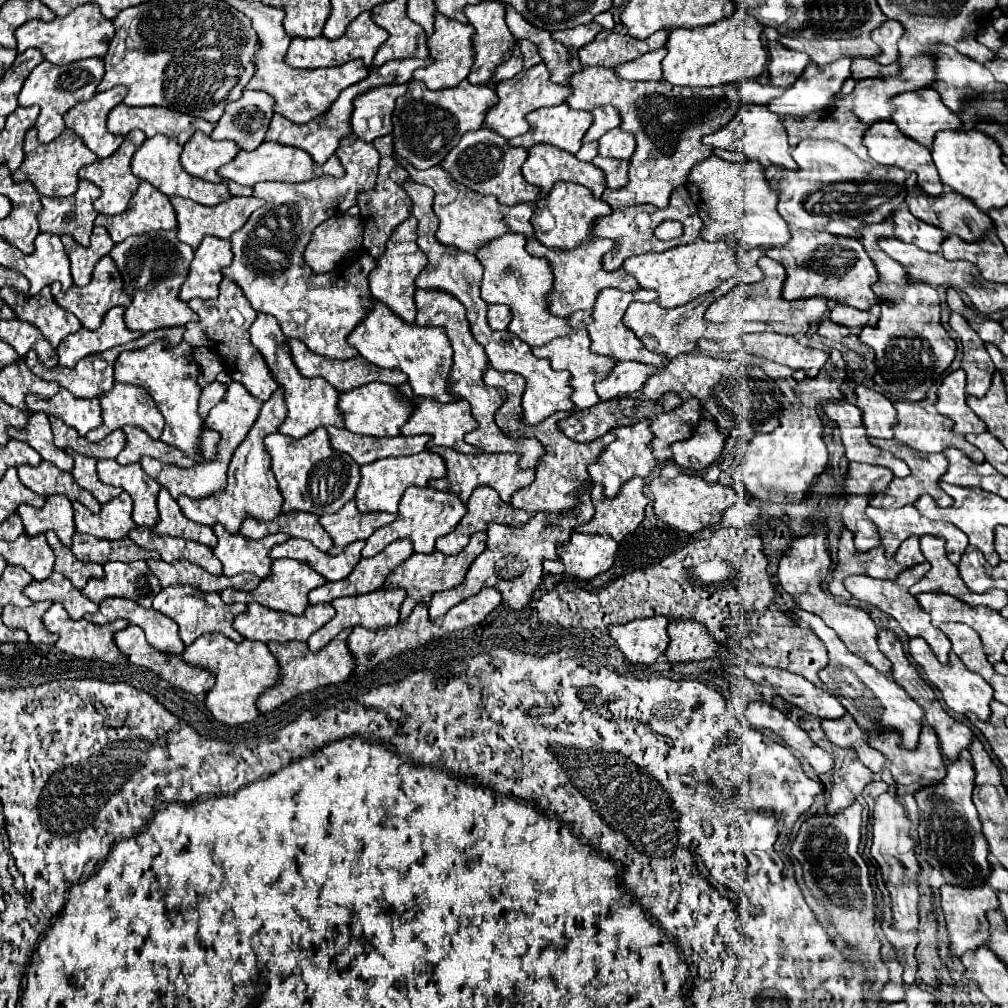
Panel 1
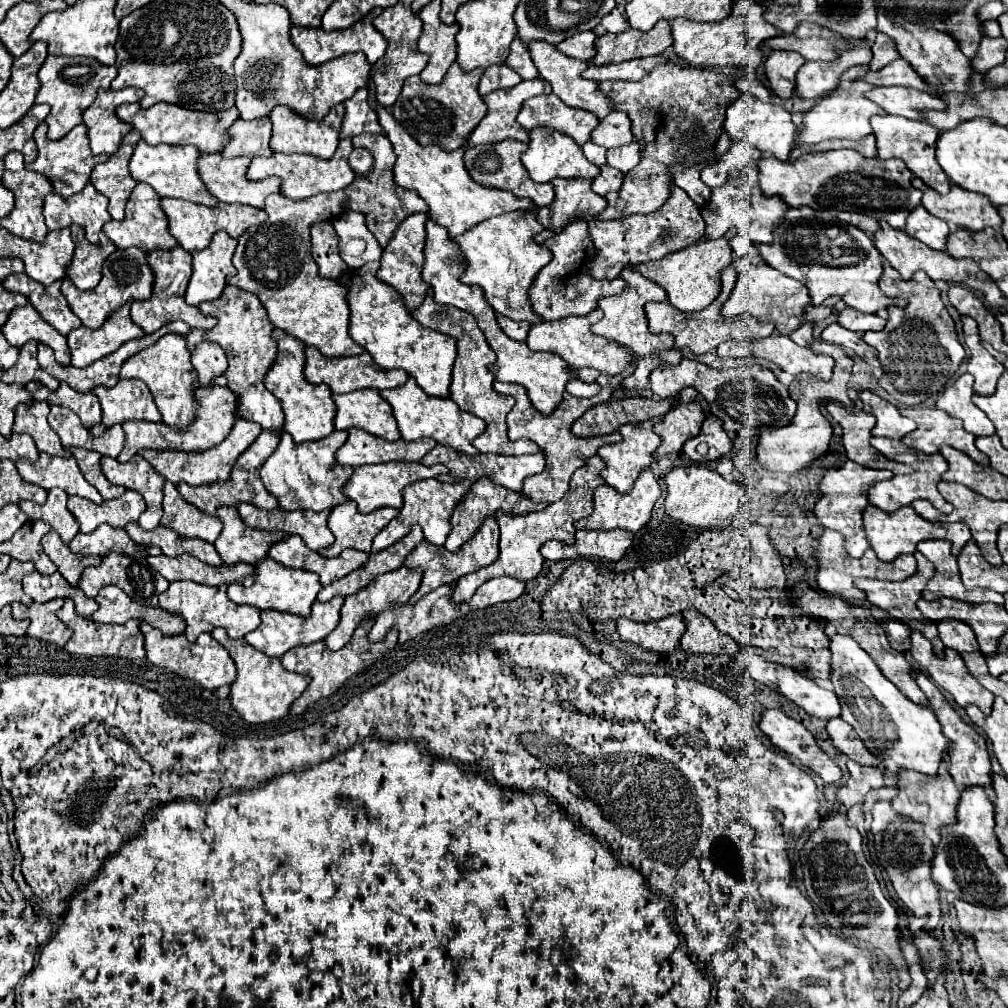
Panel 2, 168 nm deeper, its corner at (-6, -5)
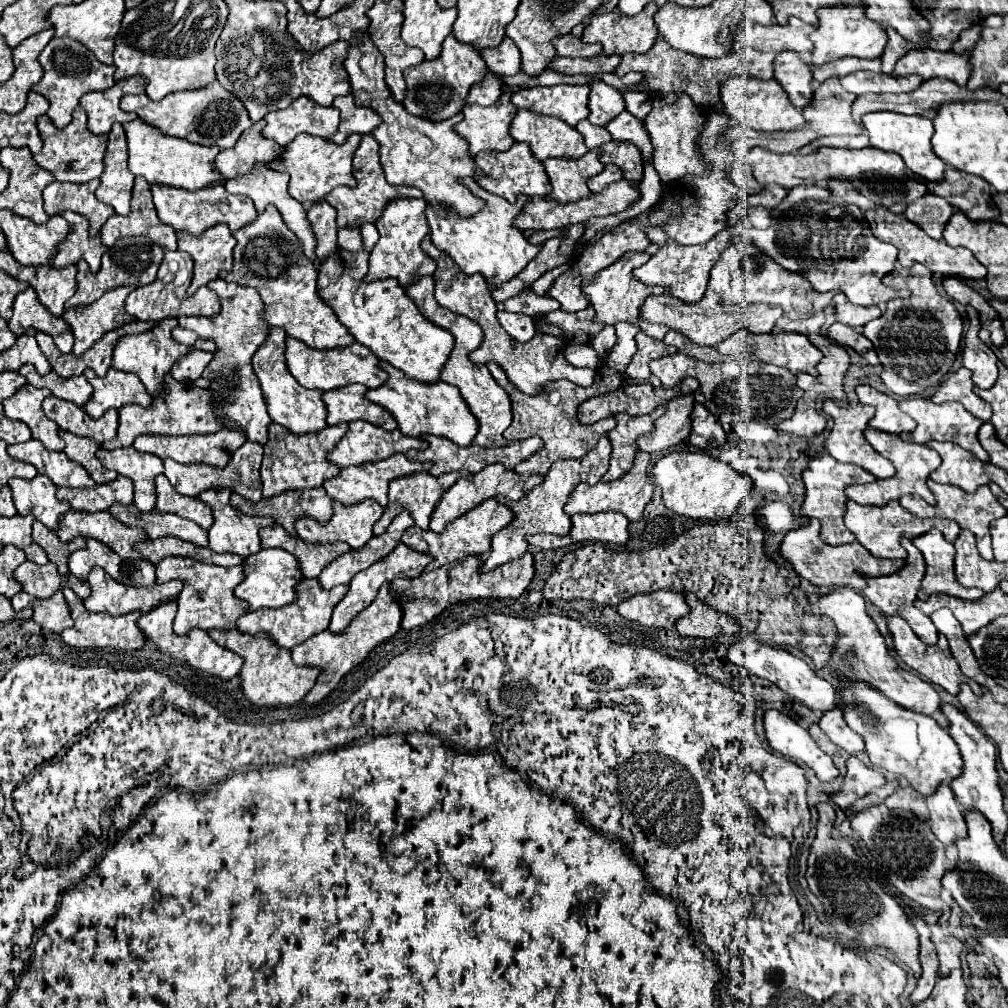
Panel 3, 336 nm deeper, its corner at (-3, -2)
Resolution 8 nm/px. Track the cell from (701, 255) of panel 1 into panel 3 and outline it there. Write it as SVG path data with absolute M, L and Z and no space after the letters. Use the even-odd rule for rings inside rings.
M742 221L736 227L728 227L724 231L720 231L718 235L714 235L714 239L710 239L704 245L690 245L690 247L682 247L676 243L668 243L666 247L660 247L648 263L644 263L642 267L634 269L634 277L638 277L640 281L648 283L648 285L666 285L670 287L670 293L686 303L696 303L704 297L704 291L708 287L708 279L710 279L710 269L716 265L718 257L722 251L726 251L726 247L730 245L728 241L738 235L742 231L742 227L748 227L748 221Z

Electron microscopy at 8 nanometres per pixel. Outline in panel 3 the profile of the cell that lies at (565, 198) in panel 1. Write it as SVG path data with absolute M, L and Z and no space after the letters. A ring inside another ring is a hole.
M600 148L588 151L586 157L578 159L578 163L570 163L570 159L546 159L544 169L552 183L552 193L548 199L562 205L588 199L592 193L587 187L587 181L599 174L603 168Z

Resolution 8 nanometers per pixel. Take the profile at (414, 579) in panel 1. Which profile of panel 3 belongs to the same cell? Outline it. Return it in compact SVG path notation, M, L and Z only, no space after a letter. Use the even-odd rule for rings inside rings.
M486 499L484 503L480 503L478 507L474 507L472 511L468 511L466 515L458 517L454 523L450 523L446 527L444 533L434 533L434 531L422 531L420 527L410 527L410 531L406 531L406 535L402 535L402 543L418 553L426 553L432 555L434 561L428 563L424 567L424 573L434 571L446 563L464 559L468 555L478 555L478 557L486 557L490 553L490 541L492 535L496 531L500 531L502 527L506 527L512 521L512 511L506 509L506 505L496 503L496 499Z

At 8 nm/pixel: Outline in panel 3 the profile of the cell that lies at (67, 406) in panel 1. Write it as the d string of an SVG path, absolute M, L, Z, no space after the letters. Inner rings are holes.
M24 365L18 373L22 373L22 377L26 377L26 381L30 385L34 385L34 387L46 387L46 389L50 389L50 393L54 397L72 401L78 407L84 407L88 403L88 399L92 397L92 387L90 387L90 383L86 381L84 375L62 379L54 371L50 371L46 377L42 377L42 375L36 373L34 365Z

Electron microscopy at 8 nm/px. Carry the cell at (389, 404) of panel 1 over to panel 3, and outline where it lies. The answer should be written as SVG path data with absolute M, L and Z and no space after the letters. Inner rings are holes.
M346 385L340 389L326 391L324 403L328 409L328 425L364 419L386 431L394 431L396 419L384 407L368 401L366 391L368 391L368 387L364 387L364 385Z

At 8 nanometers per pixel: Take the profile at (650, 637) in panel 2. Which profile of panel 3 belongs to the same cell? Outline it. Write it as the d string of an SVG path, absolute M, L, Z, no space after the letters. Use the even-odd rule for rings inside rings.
M654 591L618 605L618 613L624 619L654 629L672 629L688 611L690 607L686 605L684 595L674 591Z

